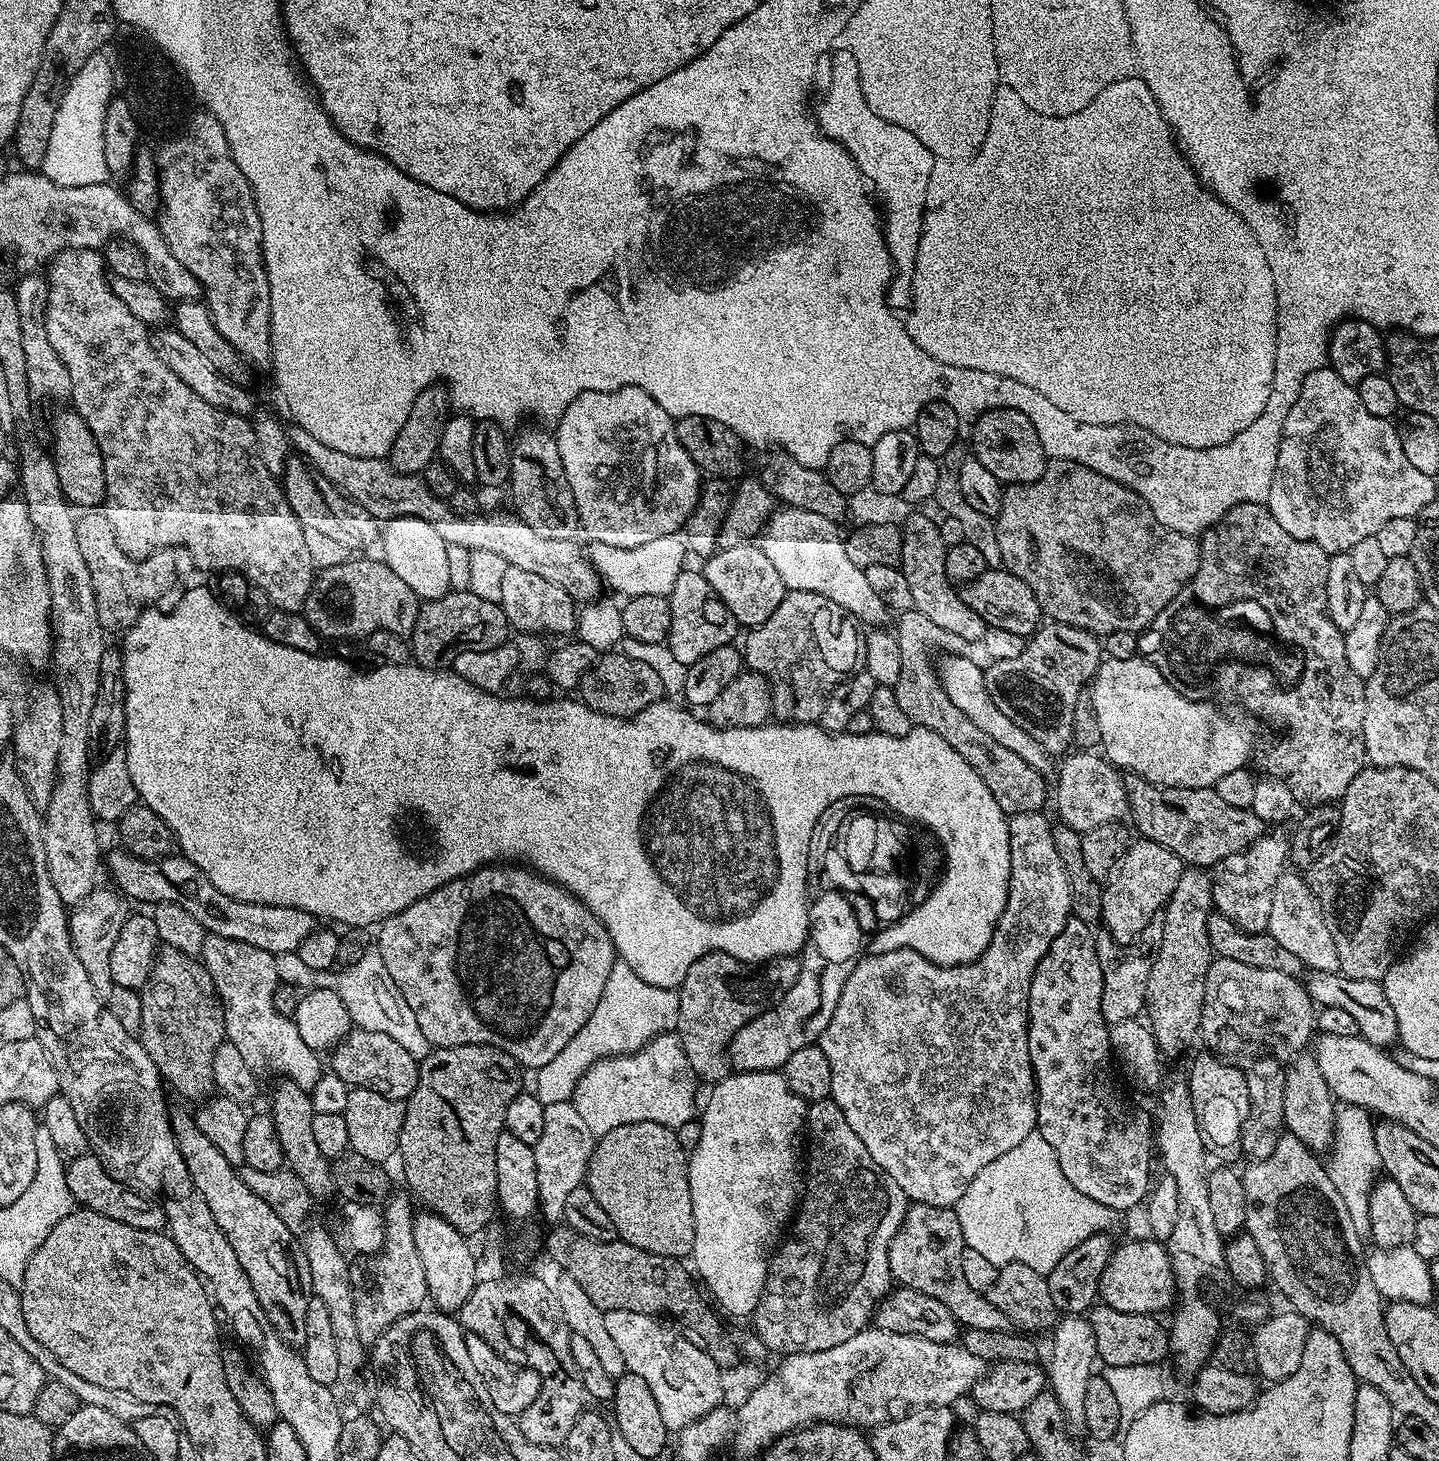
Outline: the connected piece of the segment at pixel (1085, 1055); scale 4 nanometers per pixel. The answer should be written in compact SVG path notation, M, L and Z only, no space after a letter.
M1070 918L1062 934L1058 934L1054 942L1050 942L1050 950L1046 950L1042 962L1038 962L1028 991L1028 1049L1032 1073L1036 1079L1036 1131L1042 1134L1042 1138L1046 1138L1046 1142L1050 1142L1050 1147L1054 1149L1054 1154L1058 1158L1058 1166L1062 1166L1062 1174L1066 1174L1066 1182L1070 1182L1074 1190L1082 1190L1086 1198L1094 1198L1094 1202L1102 1202L1102 1206L1112 1208L1118 1214L1124 1214L1127 1208L1132 1208L1135 1204L1143 1205L1150 1191L1150 1181L1153 1179L1154 1120L1151 1115L1148 1117L1146 1109L1128 1101L1127 1094L1120 1089L1120 1084L1112 1073L1114 1053L1109 1040L1109 1025L1105 1024L1102 1018L1102 966L1096 949L1096 932L1093 925Z

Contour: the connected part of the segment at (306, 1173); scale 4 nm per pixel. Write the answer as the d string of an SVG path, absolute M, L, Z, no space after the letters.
M284 1082L280 1089L272 1096L272 1109L270 1115L274 1126L278 1130L278 1142L284 1147L284 1163L287 1171L292 1172L306 1186L308 1195L313 1201L333 1199L336 1196L336 1183L332 1173L332 1165L318 1150L314 1139L313 1123L314 1113L312 1110L311 1095L305 1089L291 1082Z

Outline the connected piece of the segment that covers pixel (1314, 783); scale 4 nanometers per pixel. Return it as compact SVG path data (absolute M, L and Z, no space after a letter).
M1242 502L1238 506L1234 506L1234 510L1227 512L1217 524L1207 528L1199 537L1200 542L1200 561L1198 562L1198 570L1194 574L1194 578L1190 578L1190 582L1186 582L1186 586L1182 586L1182 590L1178 595L1170 601L1166 607L1162 609L1156 616L1156 619L1139 633L1138 636L1138 652L1141 657L1147 659L1149 664L1153 664L1155 668L1162 674L1162 678L1166 678L1166 682L1170 682L1170 686L1174 686L1174 690L1178 690L1178 694L1182 694L1191 700L1208 700L1216 698L1212 696L1225 696L1228 700L1237 700L1242 707L1248 712L1253 712L1256 716L1261 716L1264 720L1269 720L1276 728L1284 728L1285 736L1277 742L1273 748L1268 748L1261 758L1260 764L1263 770L1269 776L1275 776L1277 780L1281 780L1290 786L1290 794L1294 794L1294 798L1301 805L1315 806L1318 804L1336 804L1343 800L1346 790L1350 786L1350 782L1354 782L1354 778L1366 767L1366 757L1364 755L1364 735L1362 734L1362 718L1366 718L1366 694L1364 693L1364 680L1358 674L1354 674L1354 670L1350 670L1350 666L1346 662L1346 646L1344 645L1344 633L1340 631L1338 626L1334 626L1334 622L1328 616L1328 607L1326 606L1326 574L1328 573L1329 553L1322 550L1322 546L1318 546L1312 540L1299 540L1290 534L1286 534L1286 530L1282 530L1282 526L1278 526L1278 522L1274 519L1264 504L1255 504L1254 502Z

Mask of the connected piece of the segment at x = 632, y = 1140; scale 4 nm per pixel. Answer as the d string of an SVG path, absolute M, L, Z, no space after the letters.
M626 1122L595 1141L586 1186L614 1222L619 1239L650 1254L684 1258L694 1246L689 1159L673 1129L658 1122Z

